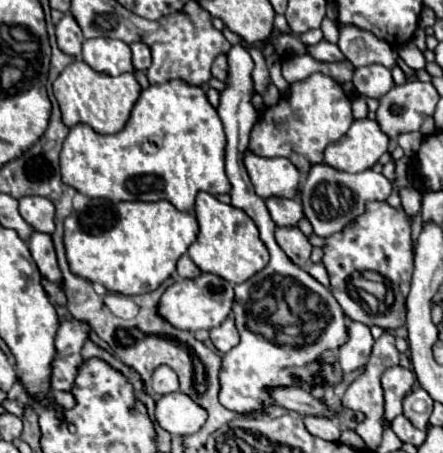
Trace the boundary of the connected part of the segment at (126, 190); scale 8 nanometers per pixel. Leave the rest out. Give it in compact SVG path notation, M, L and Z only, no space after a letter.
M179 79L161 87L151 85L141 91L127 125L119 133L101 135L85 123L77 123L69 131L59 153L61 181L91 199L101 197L113 203L167 199L179 211L193 211L195 195L199 191L207 191L211 195L229 193L229 179L225 175L225 143L221 119L209 105L203 87L189 87Z

